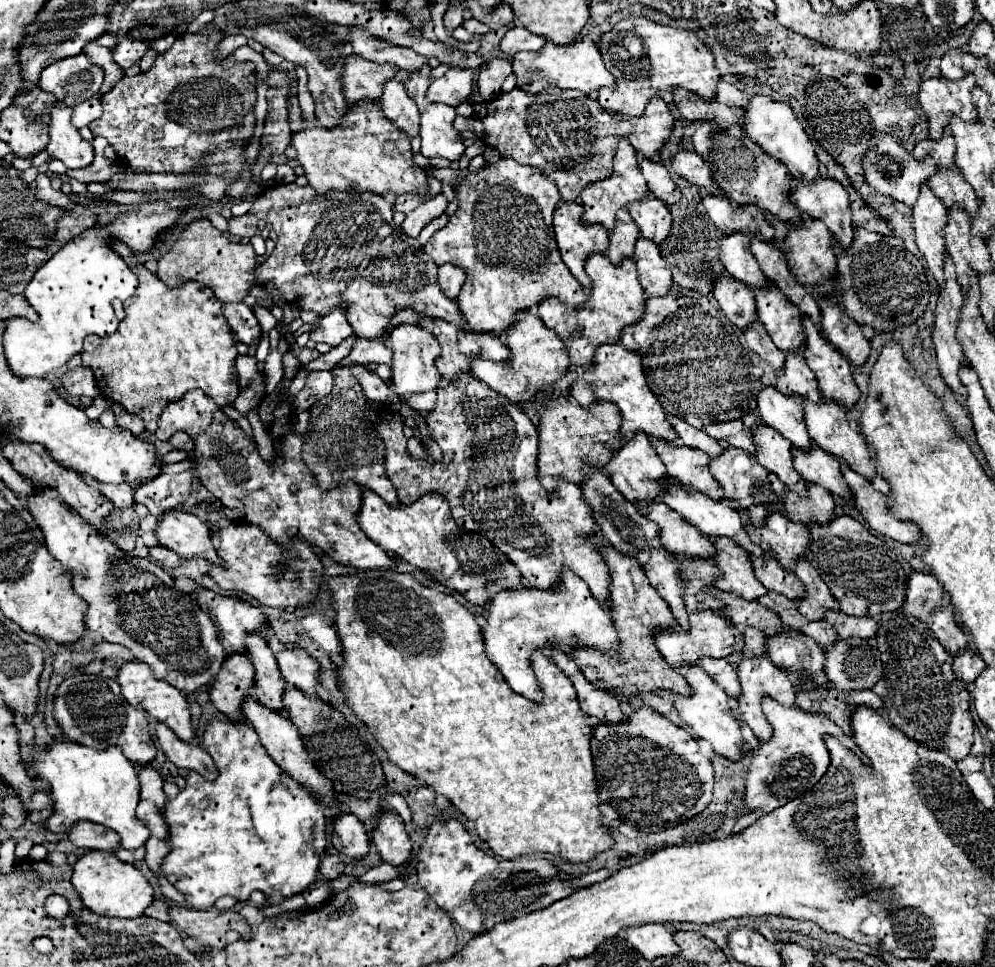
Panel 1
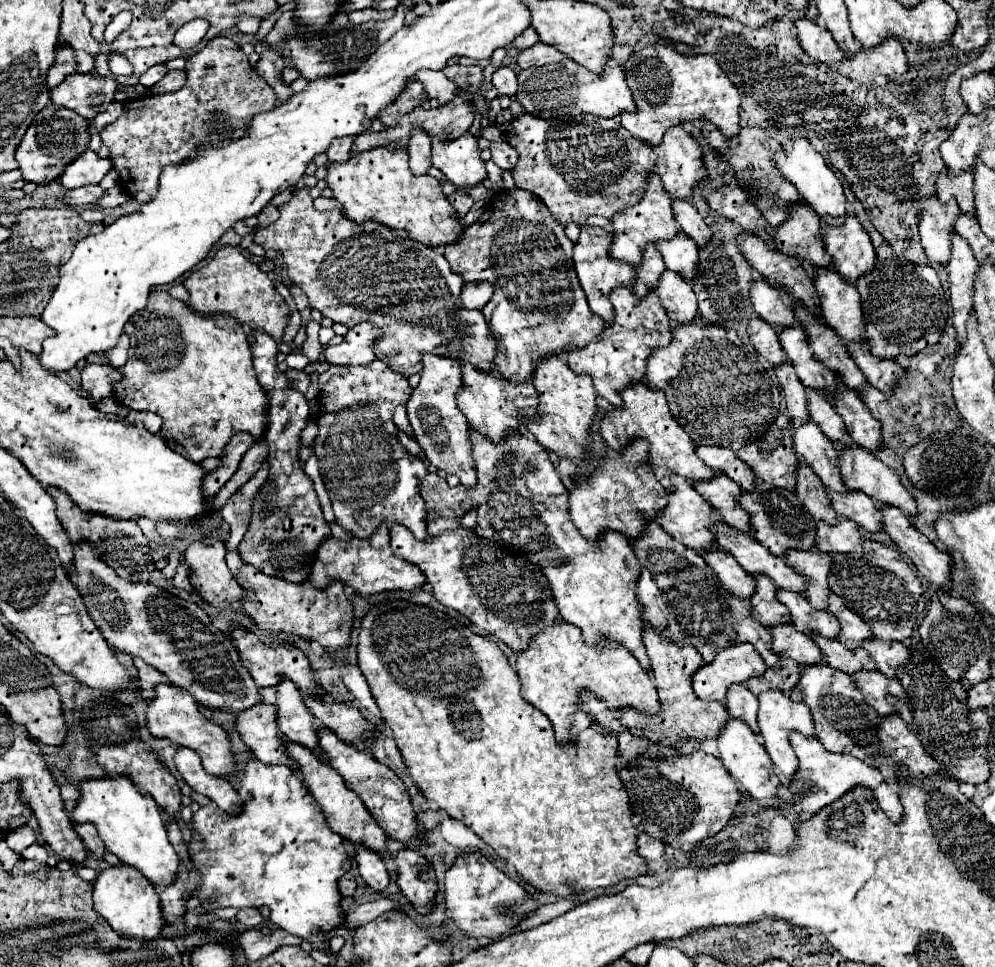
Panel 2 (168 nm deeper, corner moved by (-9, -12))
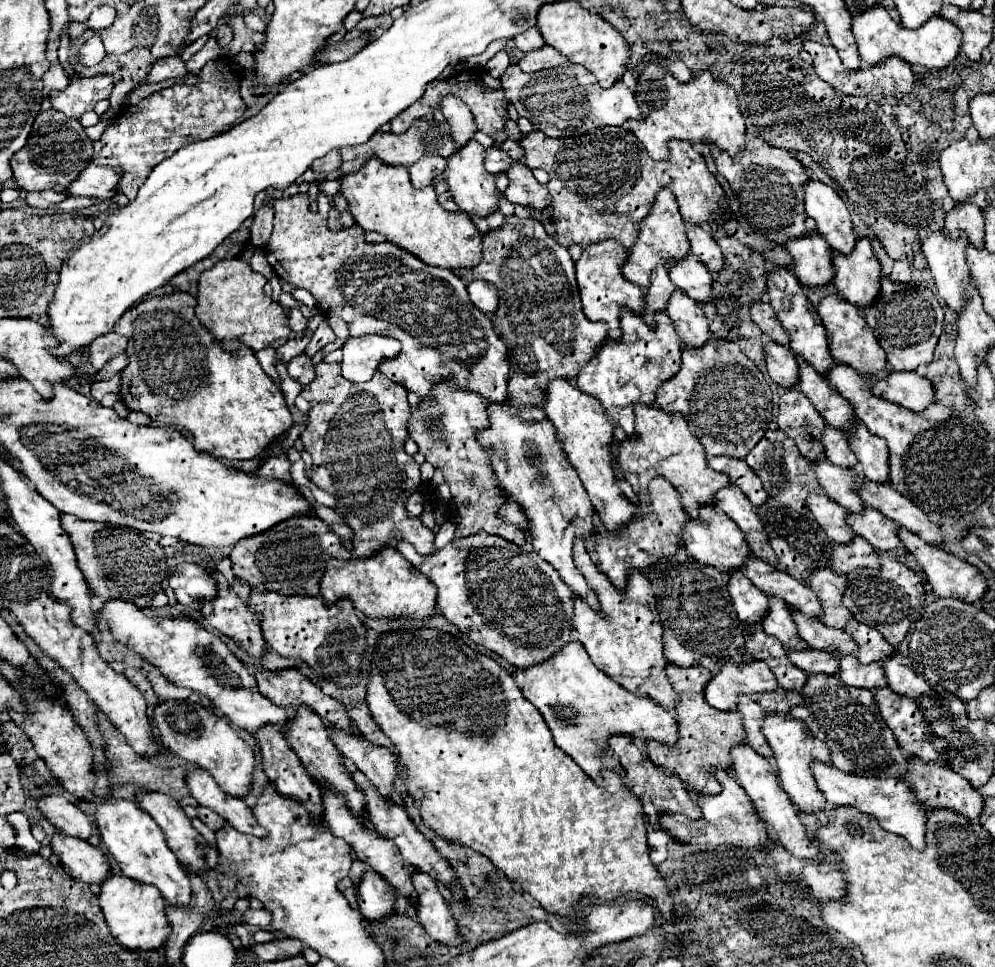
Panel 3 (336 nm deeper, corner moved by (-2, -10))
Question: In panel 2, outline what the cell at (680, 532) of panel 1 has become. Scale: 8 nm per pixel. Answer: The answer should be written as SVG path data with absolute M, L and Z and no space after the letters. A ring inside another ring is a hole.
M710 550L702 554L708 566L716 572L724 588L736 598L750 598L756 590L756 580L724 550Z

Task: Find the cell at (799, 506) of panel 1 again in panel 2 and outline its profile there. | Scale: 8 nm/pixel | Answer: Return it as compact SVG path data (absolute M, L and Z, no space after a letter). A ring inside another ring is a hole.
M838 518L836 526L828 526L826 522L818 522L818 542L816 548L826 554L848 554L848 552L862 552L860 528L854 520Z

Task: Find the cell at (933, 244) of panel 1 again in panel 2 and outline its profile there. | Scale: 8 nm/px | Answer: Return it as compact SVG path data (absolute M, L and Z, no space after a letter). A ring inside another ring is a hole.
M952 234L952 258L946 270L950 276L954 328L958 332L958 344L962 344L966 340L966 322L974 310L974 272L978 270L978 262L966 240L958 234Z

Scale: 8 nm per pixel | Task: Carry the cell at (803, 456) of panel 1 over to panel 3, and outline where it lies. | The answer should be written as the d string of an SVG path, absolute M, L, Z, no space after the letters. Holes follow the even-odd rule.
M865 506L861 512L847 514L847 526L859 536L863 536L875 550L885 550L893 554L905 554L907 550L897 538L897 524L885 518L879 510Z

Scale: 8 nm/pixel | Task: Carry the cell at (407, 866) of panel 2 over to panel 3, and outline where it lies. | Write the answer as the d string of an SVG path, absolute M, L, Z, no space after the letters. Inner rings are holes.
M415 870L411 874L411 882L415 886L417 898L413 902L415 914L419 918L419 924L427 930L427 934L447 946L461 944L463 938L457 934L457 924L447 910L445 898L441 896L437 884L431 880L429 874Z

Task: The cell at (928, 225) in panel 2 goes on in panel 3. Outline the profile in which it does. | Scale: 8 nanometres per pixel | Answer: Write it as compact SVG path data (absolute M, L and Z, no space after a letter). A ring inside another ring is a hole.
M941 230L941 232L931 232L923 240L921 248L929 264L929 270L935 278L939 296L955 312L959 312L959 306L963 306L963 288L965 282L969 280L963 246L967 246L967 236L961 234L959 238L953 240Z

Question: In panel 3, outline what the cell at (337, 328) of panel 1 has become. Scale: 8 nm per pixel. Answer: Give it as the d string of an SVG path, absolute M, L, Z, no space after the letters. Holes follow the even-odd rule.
M379 334L367 336L351 336L343 344L343 360L341 360L341 376L353 382L371 380L383 358L391 358L399 354L399 340Z

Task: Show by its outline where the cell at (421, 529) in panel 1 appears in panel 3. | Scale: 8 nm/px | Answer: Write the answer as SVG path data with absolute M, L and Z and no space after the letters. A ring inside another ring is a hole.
M477 532L473 536L455 538L445 548L435 550L433 554L427 556L419 554L405 540L399 540L395 548L437 586L439 612L461 632L465 632L475 644L481 644L487 650L497 652L509 664L523 670L525 666L533 666L535 662L547 660L549 654L553 654L563 642L573 640L573 626L571 626L573 592L559 578L557 570L531 548L531 544L523 546L521 550L521 546L517 546L515 542L491 536L487 532Z

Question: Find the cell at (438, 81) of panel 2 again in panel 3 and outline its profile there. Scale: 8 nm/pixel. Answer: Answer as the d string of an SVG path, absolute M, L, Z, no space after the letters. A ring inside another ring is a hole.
M451 94L441 96L439 110L445 116L445 120L451 124L451 136L459 146L463 146L469 138L473 138L473 132L477 130L477 126L473 122L473 114L469 106L461 98Z

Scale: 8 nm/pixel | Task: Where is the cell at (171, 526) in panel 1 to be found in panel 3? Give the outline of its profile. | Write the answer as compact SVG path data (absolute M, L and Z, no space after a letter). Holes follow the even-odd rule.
M211 568L211 576L217 580L217 596L213 600L199 600L201 614L217 632L233 638L251 656L255 658L263 656L265 642L255 614L231 590L227 578L221 572Z

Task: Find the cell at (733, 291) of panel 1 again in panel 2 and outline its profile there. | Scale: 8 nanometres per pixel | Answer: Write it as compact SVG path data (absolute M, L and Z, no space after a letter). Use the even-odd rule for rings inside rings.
M752 318L750 320L750 342L758 354L762 354L770 364L778 366L788 362L786 352L782 352L778 332L764 320Z

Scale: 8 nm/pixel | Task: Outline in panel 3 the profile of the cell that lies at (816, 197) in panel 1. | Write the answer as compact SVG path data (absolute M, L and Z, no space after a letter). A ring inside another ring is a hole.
M859 238L851 254L831 252L831 256L835 266L833 284L839 294L855 306L867 306L867 302L873 302L881 286L881 266L869 240Z

